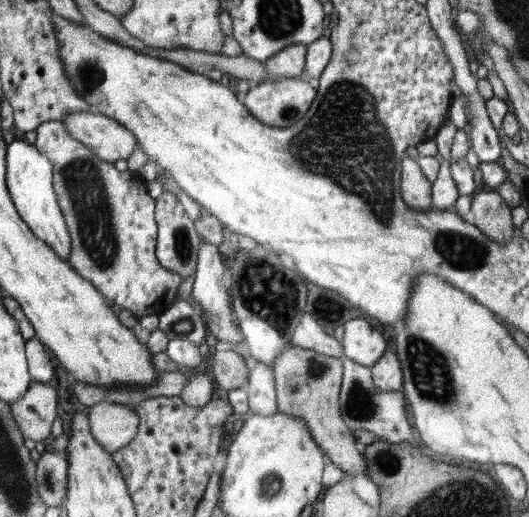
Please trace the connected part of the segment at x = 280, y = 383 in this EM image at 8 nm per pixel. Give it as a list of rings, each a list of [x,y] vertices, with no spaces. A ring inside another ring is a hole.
[[[291,345],[272,362],[272,370],[279,410],[288,416],[304,420],[314,443],[330,456],[336,468],[340,468],[343,473],[350,474],[352,477],[366,473],[366,459],[355,446],[353,430],[341,417],[339,407],[343,379],[341,358]]]

